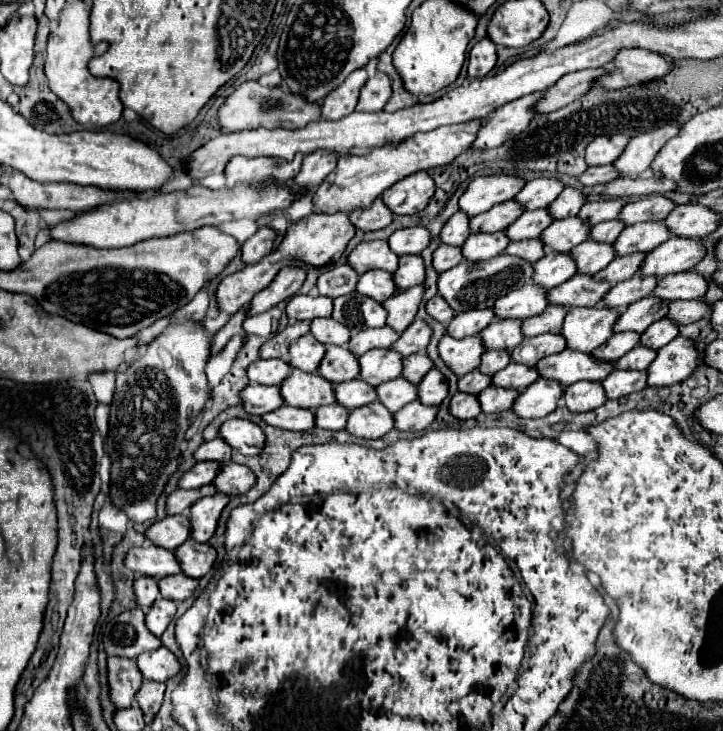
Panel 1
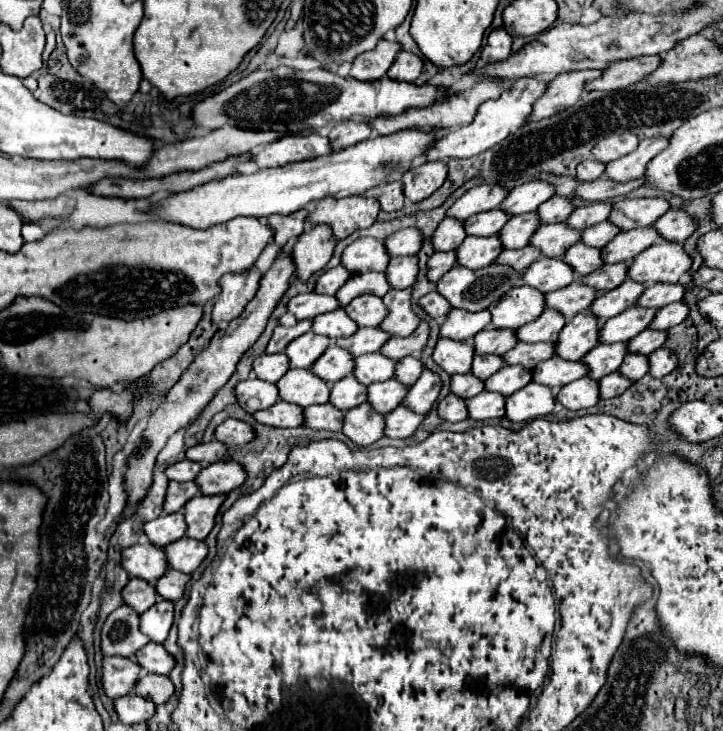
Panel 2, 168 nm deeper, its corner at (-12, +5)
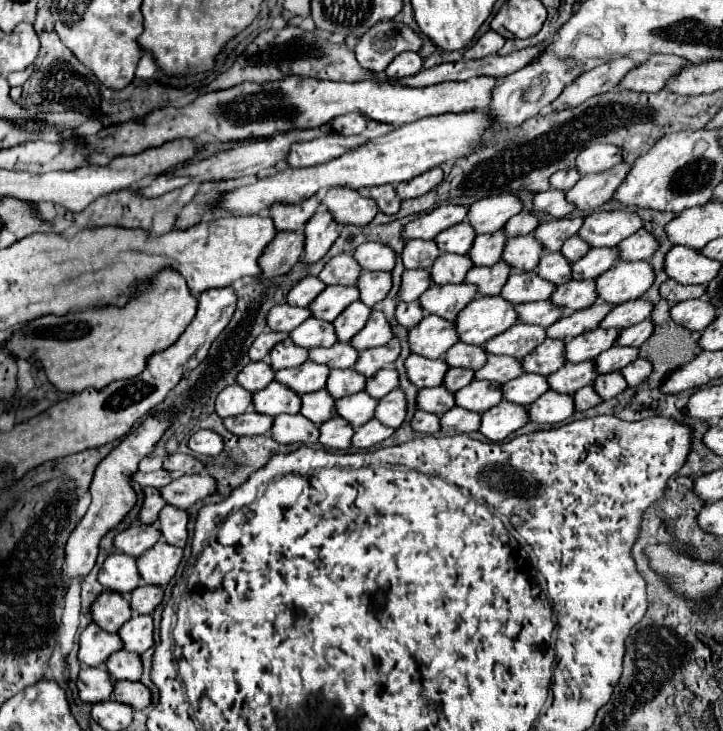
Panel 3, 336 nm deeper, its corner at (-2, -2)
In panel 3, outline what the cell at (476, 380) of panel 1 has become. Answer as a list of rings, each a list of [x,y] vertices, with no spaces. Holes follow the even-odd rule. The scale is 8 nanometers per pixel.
[[[444,385],[422,389],[420,395],[418,395],[418,407],[422,411],[442,415],[442,413],[446,413],[454,407],[454,395]]]

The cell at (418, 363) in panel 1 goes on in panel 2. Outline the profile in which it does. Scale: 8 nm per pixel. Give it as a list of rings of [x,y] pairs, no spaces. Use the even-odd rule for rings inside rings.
[[[408,356],[408,358],[402,358],[396,362],[396,368],[394,368],[394,378],[398,382],[402,382],[404,386],[412,386],[412,382],[416,382],[416,378],[420,376],[422,372],[422,362],[414,356]]]

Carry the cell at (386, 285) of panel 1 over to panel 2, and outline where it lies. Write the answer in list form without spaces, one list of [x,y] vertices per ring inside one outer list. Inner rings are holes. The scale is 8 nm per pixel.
[[[360,274],[360,276],[350,276],[348,282],[336,292],[336,300],[340,304],[340,308],[348,306],[356,296],[362,294],[374,294],[374,296],[384,296],[390,290],[388,282],[384,282],[384,274]]]

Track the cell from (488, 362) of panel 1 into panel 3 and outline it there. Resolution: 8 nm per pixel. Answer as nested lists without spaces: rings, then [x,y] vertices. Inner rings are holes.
[[[454,367],[454,369],[448,369],[448,375],[444,377],[444,387],[448,387],[448,391],[456,393],[462,387],[466,387],[472,379],[474,379],[474,369]]]

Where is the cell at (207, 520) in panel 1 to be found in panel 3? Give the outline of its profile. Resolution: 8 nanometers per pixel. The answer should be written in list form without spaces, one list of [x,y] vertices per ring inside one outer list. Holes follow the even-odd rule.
[[[166,505],[160,511],[158,517],[158,529],[162,531],[162,537],[176,547],[186,547],[188,541],[188,513],[182,509],[174,509],[172,505]]]

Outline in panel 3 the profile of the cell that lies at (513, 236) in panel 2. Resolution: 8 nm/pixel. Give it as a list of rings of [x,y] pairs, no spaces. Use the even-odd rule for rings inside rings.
[[[502,229],[498,233],[486,233],[486,235],[478,235],[472,249],[468,251],[474,265],[494,265],[502,259],[502,249],[506,245],[506,233],[502,233]]]

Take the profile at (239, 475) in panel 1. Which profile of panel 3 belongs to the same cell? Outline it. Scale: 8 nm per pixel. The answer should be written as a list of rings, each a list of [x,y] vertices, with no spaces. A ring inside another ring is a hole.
[[[204,471],[204,473],[182,475],[182,477],[174,479],[170,485],[162,487],[160,493],[166,499],[166,503],[170,503],[174,507],[180,507],[180,509],[188,509],[196,501],[206,499],[208,495],[216,493],[216,483]]]

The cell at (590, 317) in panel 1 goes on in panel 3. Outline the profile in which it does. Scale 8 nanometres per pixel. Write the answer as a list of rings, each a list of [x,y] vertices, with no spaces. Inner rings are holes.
[[[546,339],[542,345],[538,345],[530,355],[522,359],[526,373],[542,373],[550,375],[558,371],[566,363],[566,341],[550,341]]]

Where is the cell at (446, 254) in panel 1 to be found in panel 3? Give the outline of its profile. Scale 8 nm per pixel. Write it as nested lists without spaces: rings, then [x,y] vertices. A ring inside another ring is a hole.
[[[426,269],[404,271],[402,287],[400,287],[398,297],[402,301],[416,301],[428,287],[430,287],[430,273]]]

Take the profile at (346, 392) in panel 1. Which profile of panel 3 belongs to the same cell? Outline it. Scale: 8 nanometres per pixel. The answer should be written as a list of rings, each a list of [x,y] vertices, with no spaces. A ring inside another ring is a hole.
[[[324,389],[302,395],[300,413],[304,417],[308,417],[310,421],[314,421],[316,425],[322,425],[322,421],[328,421],[330,417],[338,415],[338,413],[334,413],[334,397],[330,397],[330,393],[326,393]]]

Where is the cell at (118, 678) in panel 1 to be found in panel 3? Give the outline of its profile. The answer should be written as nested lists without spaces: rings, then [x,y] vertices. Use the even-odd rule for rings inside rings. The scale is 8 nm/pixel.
[[[82,667],[76,687],[78,687],[80,699],[92,705],[106,701],[114,691],[112,677],[110,673],[106,673],[104,667],[86,667],[86,669]]]

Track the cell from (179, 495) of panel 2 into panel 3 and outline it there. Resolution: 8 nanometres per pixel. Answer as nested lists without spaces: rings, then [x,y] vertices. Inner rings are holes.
[[[144,487],[144,505],[140,511],[140,523],[156,523],[158,521],[158,513],[162,511],[162,507],[166,505],[166,501],[162,501],[162,495],[158,489],[154,487]]]

